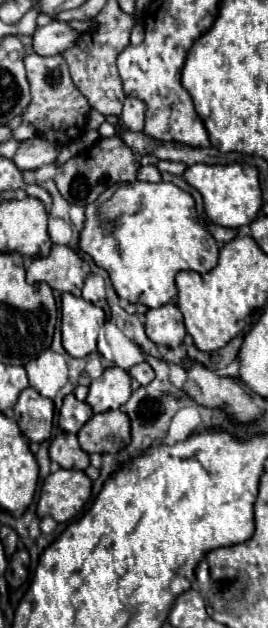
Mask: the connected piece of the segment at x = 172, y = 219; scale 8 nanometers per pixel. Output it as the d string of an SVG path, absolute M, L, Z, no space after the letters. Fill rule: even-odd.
M126 183L116 189L106 203L86 205L84 215L84 229L80 231L78 241L80 251L88 253L98 267L106 269L118 297L134 305L144 303L150 309L166 305L177 295L175 277L178 271L194 269L198 273L208 273L218 263L218 245L214 237L198 223L192 195L174 183Z

